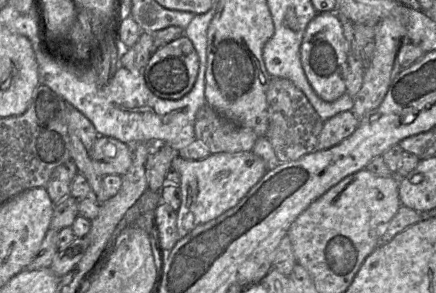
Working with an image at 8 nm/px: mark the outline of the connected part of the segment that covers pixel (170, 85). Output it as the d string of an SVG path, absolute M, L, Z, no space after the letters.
M179 37L158 48L144 69L150 91L159 98L178 100L193 87L199 71L199 58L189 38Z

